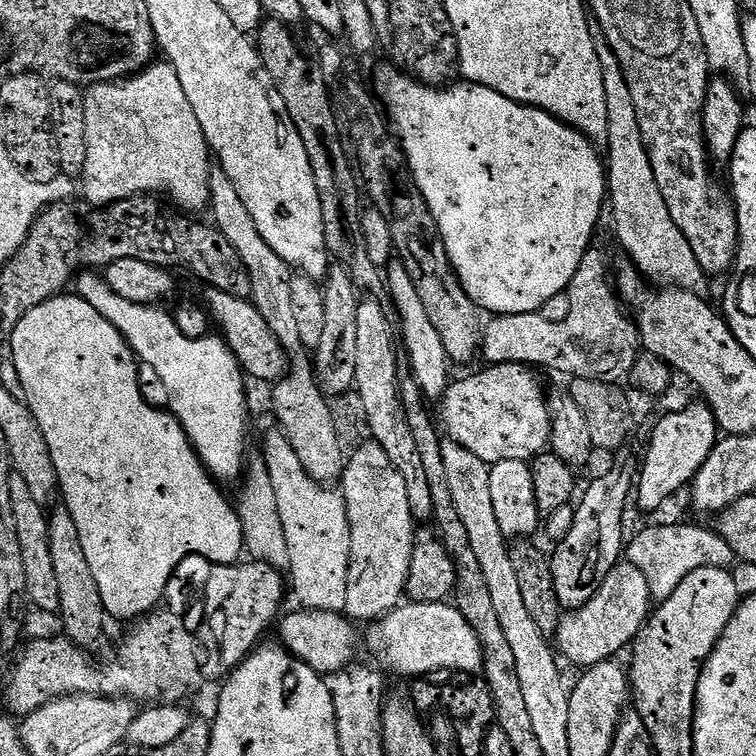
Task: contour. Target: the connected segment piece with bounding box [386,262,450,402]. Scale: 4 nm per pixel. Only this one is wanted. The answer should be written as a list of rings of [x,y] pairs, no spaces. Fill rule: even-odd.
[[[392,262],[387,265],[386,292],[389,297],[392,295],[392,304],[400,315],[398,332],[402,337],[402,348],[408,357],[414,378],[429,401],[439,401],[450,383],[450,377],[448,377],[450,361],[446,354],[446,346],[442,346],[442,338],[438,338],[438,330],[434,330],[425,308],[422,307],[422,298],[418,298],[414,278],[410,278],[404,264]]]

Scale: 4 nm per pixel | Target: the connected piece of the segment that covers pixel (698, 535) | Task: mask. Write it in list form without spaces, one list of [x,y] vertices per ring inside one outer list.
[[[656,524],[653,528],[642,529],[633,540],[631,537],[627,541],[627,563],[638,566],[638,570],[646,574],[653,601],[670,598],[678,582],[682,582],[682,578],[694,570],[728,568],[733,563],[734,557],[728,543],[720,537],[719,532],[708,528],[699,528],[696,524]]]

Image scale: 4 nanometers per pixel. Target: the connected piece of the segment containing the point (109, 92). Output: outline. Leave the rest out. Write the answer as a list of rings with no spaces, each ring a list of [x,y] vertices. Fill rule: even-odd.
[[[153,62],[135,76],[112,80],[109,84],[91,85],[84,94],[84,109],[86,166],[82,173],[82,196],[88,203],[103,206],[131,196],[163,194],[177,209],[188,214],[200,214],[196,212],[209,207],[210,174],[214,164],[202,122],[198,122],[194,115],[194,106],[190,106],[190,98],[186,98],[186,90],[182,90],[182,82],[178,82],[172,64]]]

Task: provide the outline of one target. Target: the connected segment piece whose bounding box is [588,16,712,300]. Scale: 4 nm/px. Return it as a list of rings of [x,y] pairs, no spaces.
[[[589,17],[590,36],[594,41],[594,50],[597,51],[598,62],[601,63],[602,80],[605,83],[606,114],[607,114],[607,138],[604,146],[608,148],[606,152],[606,171],[608,174],[608,204],[610,212],[612,208],[612,218],[614,220],[614,232],[619,244],[630,256],[631,265],[642,273],[645,277],[652,279],[657,285],[665,287],[677,287],[686,289],[694,293],[696,297],[711,299],[712,288],[711,279],[708,274],[698,265],[698,260],[694,258],[694,252],[690,247],[690,242],[682,234],[682,230],[675,225],[667,209],[666,200],[662,195],[662,190],[658,187],[657,179],[654,177],[653,166],[650,165],[649,152],[642,142],[641,126],[638,123],[638,114],[634,107],[634,98],[631,97],[629,83],[626,82],[625,72],[621,63],[618,62],[617,55],[614,54],[601,24],[595,17]]]

